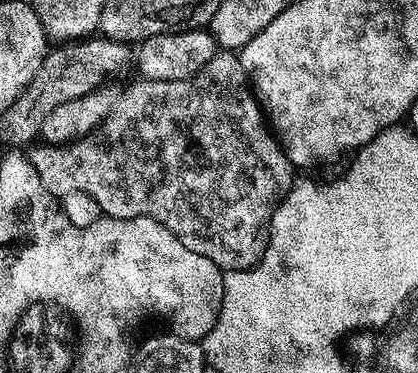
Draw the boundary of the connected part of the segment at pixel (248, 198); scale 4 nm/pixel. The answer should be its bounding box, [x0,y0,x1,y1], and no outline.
[28,52,296,272]

